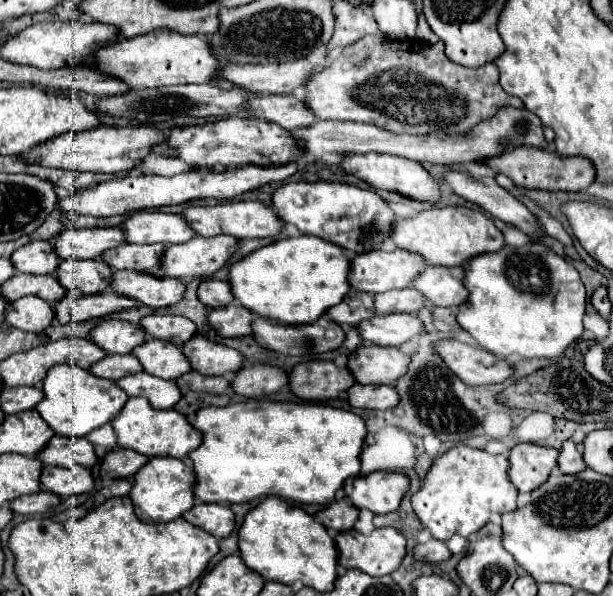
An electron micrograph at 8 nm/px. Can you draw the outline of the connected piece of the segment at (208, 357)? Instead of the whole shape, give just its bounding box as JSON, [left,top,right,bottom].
[181,336,243,376]

